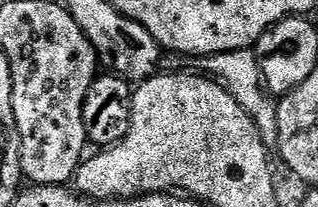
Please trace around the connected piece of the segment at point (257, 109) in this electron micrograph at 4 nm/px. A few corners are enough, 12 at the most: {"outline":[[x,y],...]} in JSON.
{"outline":[[253,49],[167,53],[164,74],[201,74],[248,112],[267,152],[278,149],[278,107]]}

